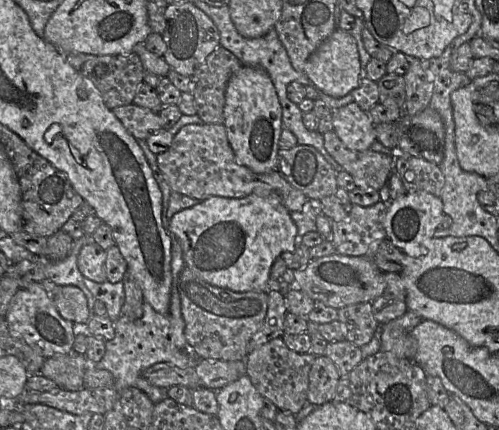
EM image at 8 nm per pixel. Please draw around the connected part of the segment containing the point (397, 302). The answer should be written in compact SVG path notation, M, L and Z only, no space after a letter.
M385 272L386 289L384 293L373 300L372 311L380 325L397 319L408 311L406 305L406 288L399 273Z

